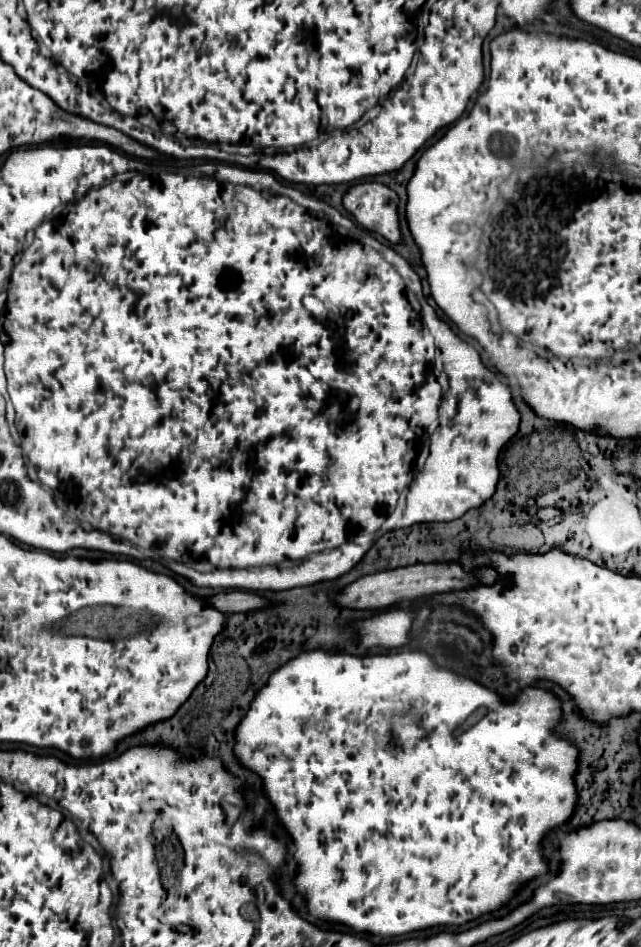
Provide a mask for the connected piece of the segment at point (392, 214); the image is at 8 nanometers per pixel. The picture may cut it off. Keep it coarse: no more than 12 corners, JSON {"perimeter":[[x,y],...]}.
{"perimeter":[[360,182],[344,208],[368,230],[400,242],[398,196]]}

